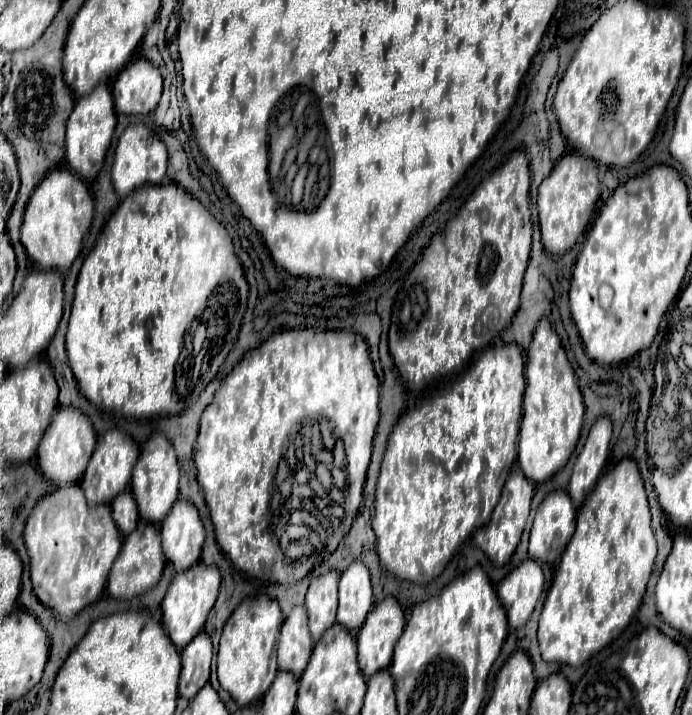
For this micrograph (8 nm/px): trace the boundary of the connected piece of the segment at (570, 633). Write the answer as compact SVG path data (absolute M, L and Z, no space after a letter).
M624 458L612 470L602 474L600 482L586 498L584 506L578 510L574 536L560 558L552 588L548 590L540 614L538 642L540 642L542 660L568 666L582 666L590 656L598 654L612 640L616 640L630 624L634 612L640 608L654 566L654 558L656 558L656 538L650 528L650 508L644 492L644 482L638 466L632 460Z

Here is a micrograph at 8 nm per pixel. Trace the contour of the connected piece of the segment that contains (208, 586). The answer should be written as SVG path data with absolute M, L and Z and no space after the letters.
M198 562L190 570L174 576L174 580L170 582L168 592L164 596L164 602L162 602L162 626L168 632L168 636L172 638L176 648L182 650L184 646L188 646L188 642L192 642L192 638L196 638L196 634L200 634L200 630L204 628L204 622L206 622L206 616L218 598L218 588L220 588L218 568L204 566L202 562Z

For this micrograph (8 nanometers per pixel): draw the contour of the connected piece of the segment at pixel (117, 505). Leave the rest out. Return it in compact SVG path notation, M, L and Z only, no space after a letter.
M130 490L118 494L112 502L112 518L122 534L130 534L138 524L138 508Z

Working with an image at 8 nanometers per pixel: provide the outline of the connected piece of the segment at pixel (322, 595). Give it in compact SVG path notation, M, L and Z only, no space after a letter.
M330 570L320 578L314 578L306 594L308 624L314 644L322 638L328 626L336 624L336 606L338 606L338 572Z

